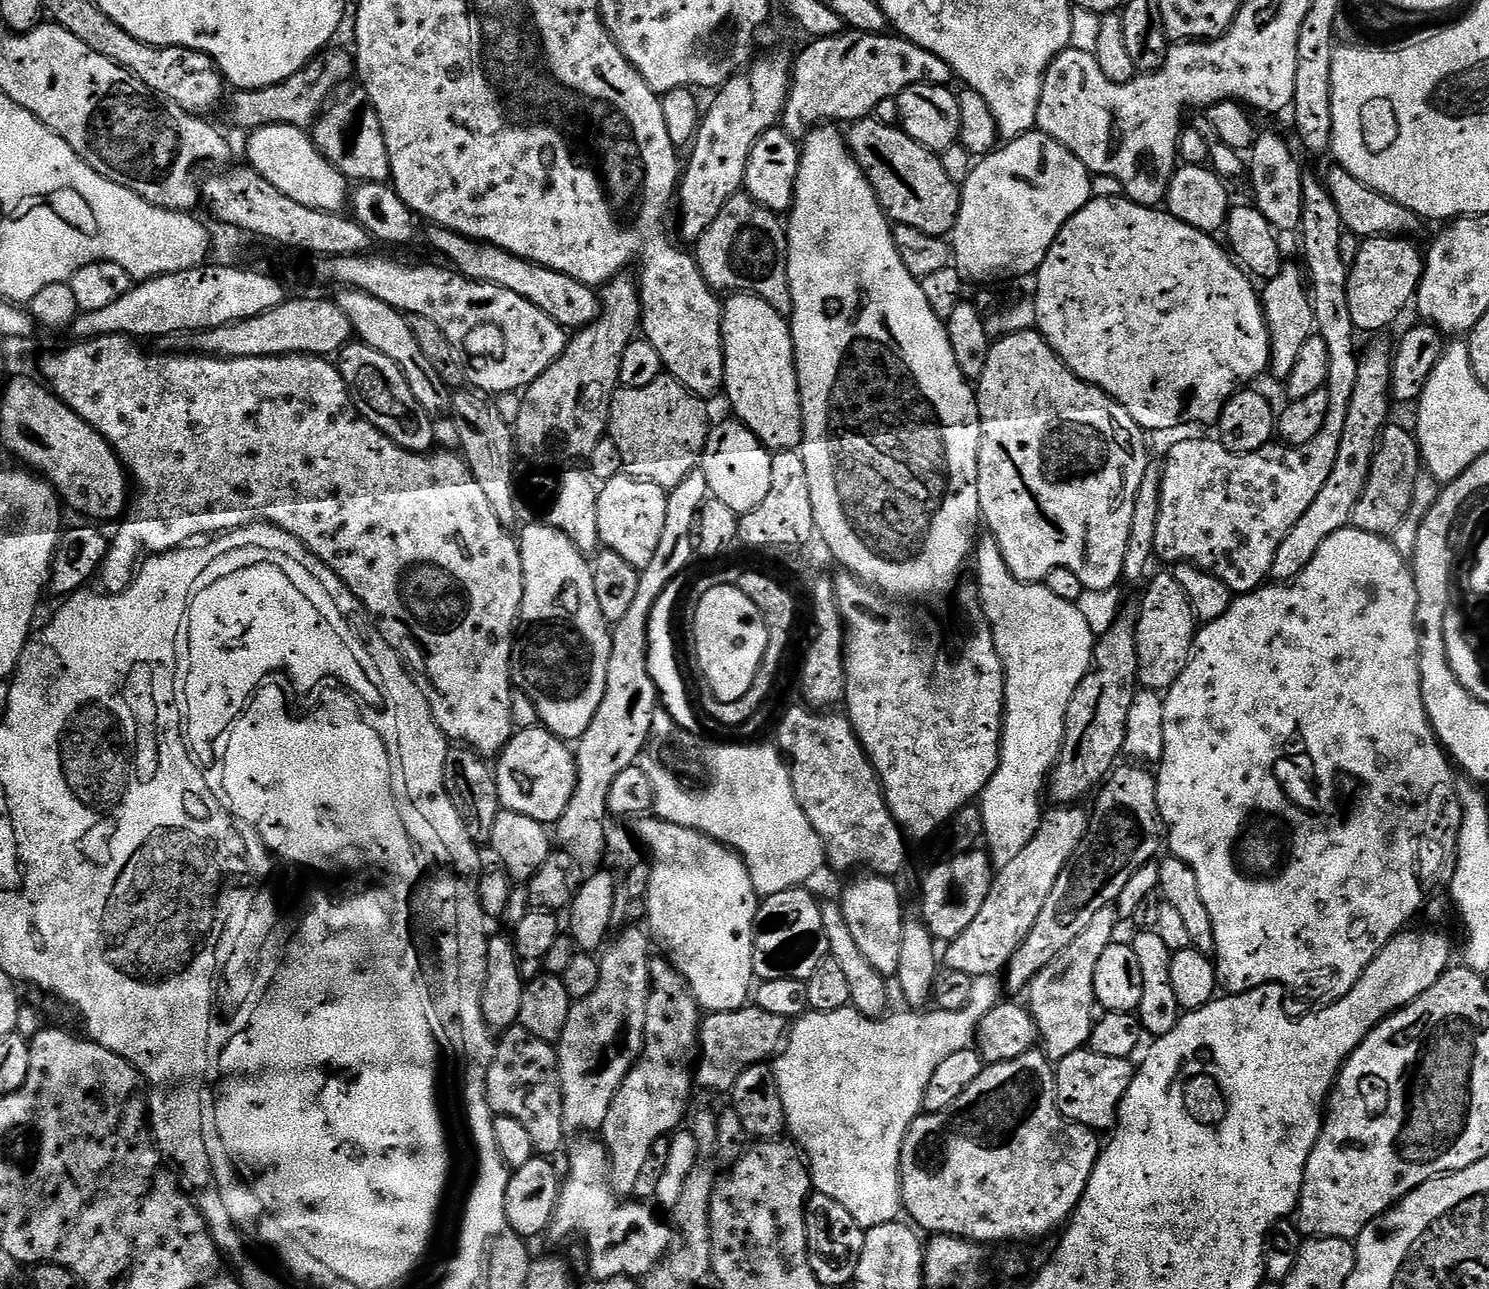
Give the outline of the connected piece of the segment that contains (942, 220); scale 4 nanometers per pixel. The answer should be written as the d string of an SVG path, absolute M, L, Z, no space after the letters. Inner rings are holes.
M875 118L851 121L846 128L846 139L848 149L851 150L860 169L863 170L882 210L888 215L889 221L893 225L914 226L914 230L922 230L924 234L931 236L947 237L951 233L960 213L962 188L946 175L946 166L942 166L937 153L933 152L931 148L914 142L914 138L910 138L910 134L906 134L904 129L896 124L884 124Z

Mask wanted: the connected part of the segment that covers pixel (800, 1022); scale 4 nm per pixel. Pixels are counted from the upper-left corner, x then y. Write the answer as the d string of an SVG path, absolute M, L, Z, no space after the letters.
M978 976L974 979L974 994L970 998L970 1002L966 1002L966 1006L962 1006L962 1010L942 1010L941 1008L931 1010L932 1012L928 1012L929 1010L904 1010L908 1012L894 1013L895 1011L893 1011L883 1018L873 1018L863 1016L856 1008L849 1006L829 1012L809 1010L791 1025L786 1043L774 1060L776 1077L784 1102L787 1131L789 1133L792 1131L790 1133L791 1139L803 1148L805 1157L810 1161L815 1191L822 1192L842 1202L866 1230L901 1219L902 1209L904 1208L904 1191L902 1190L902 1176L900 1175L900 1159L902 1158L906 1134L917 1116L921 1115L926 1098L926 1088L930 1086L930 1078L933 1077L934 1070L938 1070L938 1066L945 1058L950 1058L950 1054L973 1047L976 1031L982 1022L982 1018L986 1018L986 1014L990 1014L990 1010L994 1010L994 1006L998 1006L1002 1002L1000 988L1002 992L1000 976Z

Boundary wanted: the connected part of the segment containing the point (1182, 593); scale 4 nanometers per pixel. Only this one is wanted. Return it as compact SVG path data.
M1171 571L1168 572L1160 572L1152 581L1147 581L1148 589L1138 603L1136 618L1138 684L1141 689L1152 689L1156 693L1171 688L1182 670L1186 670L1198 631L1198 621L1184 585L1176 581Z

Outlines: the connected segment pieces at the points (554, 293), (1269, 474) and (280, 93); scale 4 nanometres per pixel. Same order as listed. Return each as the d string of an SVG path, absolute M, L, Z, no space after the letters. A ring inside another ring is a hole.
M432 226L429 229L428 240L432 243L433 250L441 252L449 260L445 261L468 280L480 280L484 284L514 290L518 298L534 302L538 310L550 314L550 318L554 318L554 322L558 322L566 330L578 330L595 320L598 296L589 285L578 282L558 270L550 270L541 264L532 264L529 260L518 258L493 244L484 244L470 236L463 236L450 228Z
M1311 174L1305 175L1302 186L1302 218L1300 219L1298 237L1300 236L1300 248L1304 251L1302 264L1306 269L1307 279L1310 281L1312 309L1316 319L1315 331L1322 338L1322 342L1326 342L1326 346L1330 350L1330 370L1324 383L1324 387L1328 389L1328 409L1326 410L1326 422L1322 422L1322 430L1318 434L1314 434L1314 438L1310 438L1310 442L1306 442L1302 446L1290 448L1283 442L1273 442L1253 452L1231 452L1226 450L1226 446L1216 438L1212 438L1212 440L1180 440L1169 450L1168 457L1165 458L1164 464L1162 463L1162 498L1158 502L1158 531L1154 533L1156 556L1159 559L1164 559L1168 564L1174 563L1175 560L1184 560L1180 562L1193 568L1199 568L1200 571L1207 572L1215 576L1217 580L1221 580L1225 589L1232 594L1253 592L1255 588L1261 587L1271 577L1274 554L1278 554L1278 546L1282 546L1282 542L1286 542L1286 534L1290 534L1290 530L1294 530L1294 526L1298 526L1298 518L1302 518L1302 514L1306 514L1306 510L1310 510L1310 506L1314 503L1314 498L1318 498L1326 478L1330 478L1330 470L1334 470L1334 458L1338 458L1342 426L1346 426L1346 414L1350 410L1350 398L1354 395L1354 381L1358 378L1358 366L1361 357L1361 353L1356 352L1358 333L1354 326L1354 318L1350 318L1350 298L1348 297L1348 269L1350 266L1343 262L1342 251L1340 250L1345 234L1344 223L1338 214L1338 208L1334 206L1334 198L1330 198L1328 187L1317 177L1315 180Z
M336 47L325 48L313 60L309 60L305 68L280 84L233 91L226 100L229 122L236 128L248 128L247 130L265 128L271 124L293 124L295 128L307 129L315 124L326 101L333 95L331 92L354 76L353 53L349 49L347 52L344 48Z

